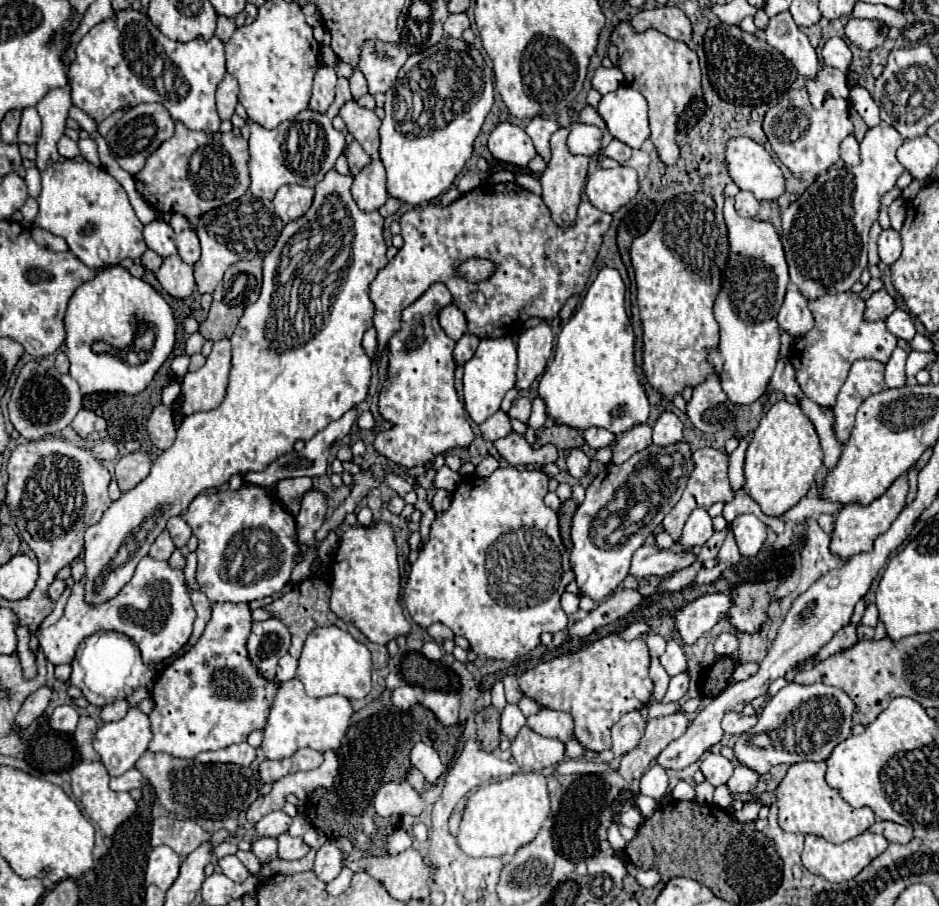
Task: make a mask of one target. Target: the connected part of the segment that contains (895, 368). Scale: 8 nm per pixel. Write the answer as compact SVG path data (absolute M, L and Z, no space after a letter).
M897 347L885 365L885 385L887 387L903 387L905 385L905 361L907 351L903 347Z

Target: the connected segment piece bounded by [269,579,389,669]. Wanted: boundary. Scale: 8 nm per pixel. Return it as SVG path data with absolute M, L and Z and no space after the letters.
M307 579L307 581L303 581L301 585L297 585L293 591L285 593L283 597L275 599L275 601L269 605L269 611L273 613L273 617L279 619L279 621L283 621L283 623L289 627L291 635L293 635L293 643L291 643L289 653L291 653L295 659L299 659L301 647L303 647L305 637L307 637L309 631L313 631L315 627L323 627L323 625L337 625L337 627L349 631L359 643L365 643L365 645L369 647L369 651L371 651L371 655L373 655L373 667L375 667L375 669L387 667L387 663L385 663L385 661L389 659L387 647L385 647L385 645L375 645L375 643L371 643L353 623L347 623L347 621L339 619L339 617L329 609L329 593L331 593L331 591L329 591L329 587L327 587L323 581L319 581L319 579Z

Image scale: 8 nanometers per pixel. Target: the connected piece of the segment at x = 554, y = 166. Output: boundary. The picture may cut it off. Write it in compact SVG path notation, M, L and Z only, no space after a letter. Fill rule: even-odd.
M559 129L553 137L551 137L551 161L547 165L547 169L543 171L541 175L541 187L543 187L543 201L545 205L549 207L551 211L551 219L555 221L555 225L563 227L563 225L575 225L575 219L577 219L577 207L581 203L581 193L583 193L583 187L585 187L585 181L587 181L587 167L589 167L589 157L583 157L583 155L571 155L567 151L567 131L569 129ZM561 215L567 215L569 221L565 223L561 219Z

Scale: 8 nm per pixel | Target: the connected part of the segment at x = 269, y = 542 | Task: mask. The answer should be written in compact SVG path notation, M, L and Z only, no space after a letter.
M245 483L239 491L227 489L227 491L197 495L181 517L189 523L193 535L199 539L197 583L201 591L205 591L211 603L219 603L219 601L249 603L279 593L287 585L287 581L291 579L291 571L299 563L301 547L297 543L293 517L287 511L283 511L283 507L273 497L269 497L267 491L259 485Z

